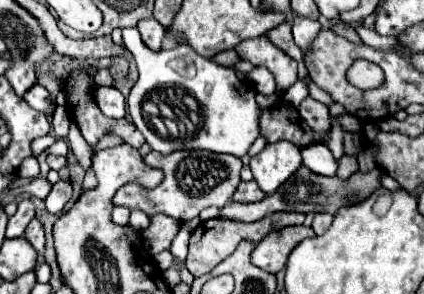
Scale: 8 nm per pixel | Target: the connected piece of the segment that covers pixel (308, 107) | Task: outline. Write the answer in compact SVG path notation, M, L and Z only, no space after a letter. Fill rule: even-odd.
M307 97L301 105L299 105L299 115L305 119L305 123L323 137L323 143L329 141L331 137L331 121L329 121L329 109L327 105Z

